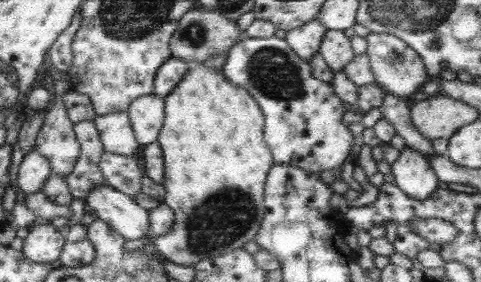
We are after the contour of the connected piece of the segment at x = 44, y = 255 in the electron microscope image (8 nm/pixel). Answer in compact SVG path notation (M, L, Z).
M52 223L34 225L25 239L24 252L34 262L51 264L61 260L68 241L68 233Z

